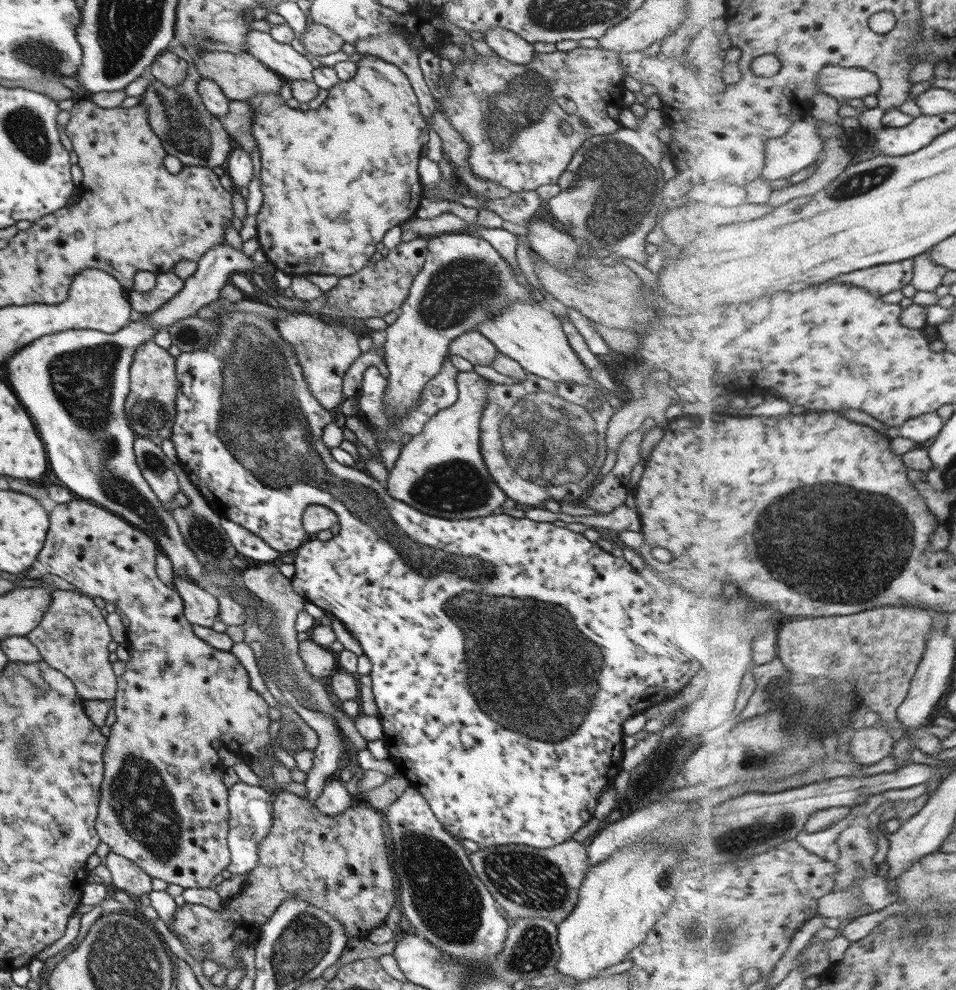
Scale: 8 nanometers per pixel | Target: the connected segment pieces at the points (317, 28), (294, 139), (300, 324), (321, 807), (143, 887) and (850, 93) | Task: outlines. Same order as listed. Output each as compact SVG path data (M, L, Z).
M312 20L305 28L302 42L306 52L310 52L320 59L326 55L334 54L334 52L340 52L345 43L340 36L334 34L327 26Z
M366 55L357 64L357 73L354 78L339 81L336 86L329 89L324 102L315 110L291 108L286 105L286 100L278 93L266 93L264 96L256 95L248 99L249 105L255 113L251 131L256 146L260 152L262 170L260 172L262 181L262 194L264 195L260 211L255 216L257 221L257 239L260 249L267 256L267 260L275 269L282 270L291 276L305 276L310 274L332 274L332 276L345 277L356 274L364 268L376 251L376 245L383 242L387 230L400 226L404 221L415 217L418 206L423 198L422 184L418 175L418 163L422 148L429 141L430 126L425 116L422 116L419 100L412 88L408 77L395 64L377 56Z
M288 314L286 318L271 318L280 336L292 345L293 351L301 366L306 384L314 398L326 409L334 410L346 399L342 393L342 378L354 360L358 360L362 352L358 347L359 333L346 325L303 314Z
M337 776L326 779L323 784L322 794L315 802L317 809L328 816L339 815L355 803L355 798L348 793L345 783Z
M110 851L102 863L112 874L113 889L124 890L134 899L152 891L152 877L125 856Z
M855 66L826 67L817 82L822 93L835 96L841 105L847 104L848 98L863 99L872 94L879 96L884 85L876 73Z

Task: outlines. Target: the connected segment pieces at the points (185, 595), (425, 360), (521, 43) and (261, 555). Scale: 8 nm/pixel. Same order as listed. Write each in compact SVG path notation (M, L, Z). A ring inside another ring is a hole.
M177 574L174 589L183 598L183 611L190 624L210 628L219 619L219 600L213 594Z
M470 232L444 233L438 236L427 236L428 255L422 270L415 276L409 295L402 303L398 318L385 330L386 342L383 344L384 362L389 370L387 394L383 398L385 413L402 418L406 416L419 399L419 394L428 386L443 369L445 358L449 356L449 346L455 338L469 330L477 330L477 326L494 315L498 315L504 307L515 300L534 300L533 294L515 275L513 266L486 240L480 239Z
M496 26L485 33L485 42L496 52L514 64L528 64L535 58L533 43L520 38L515 32Z
M221 518L222 528L227 532L232 546L237 554L247 556L260 563L274 564L292 564L294 555L285 553L272 548L262 538L256 536L253 532L246 530L243 526L232 522L226 518Z

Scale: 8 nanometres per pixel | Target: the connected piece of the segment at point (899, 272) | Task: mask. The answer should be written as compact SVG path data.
M906 259L902 262L881 264L878 267L840 275L838 278L832 279L831 282L855 284L882 296L896 292L896 290L904 290L908 284L912 284L916 268L915 259Z

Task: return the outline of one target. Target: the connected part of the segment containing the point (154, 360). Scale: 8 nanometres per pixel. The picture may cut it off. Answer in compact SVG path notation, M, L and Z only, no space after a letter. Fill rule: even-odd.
M153 340L145 342L135 352L130 367L130 390L125 400L125 413L136 436L159 436L170 439L177 413L176 397L179 394L179 380L176 376L176 357Z

